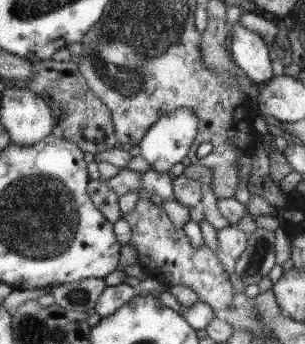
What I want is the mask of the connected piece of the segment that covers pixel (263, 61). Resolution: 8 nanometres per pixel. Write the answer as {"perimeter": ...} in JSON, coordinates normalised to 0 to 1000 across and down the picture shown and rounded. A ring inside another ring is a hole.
{"perimeter":[[[784,70],[764,73],[754,122],[757,172],[784,192],[816,230],[859,247],[892,227],[892,192],[879,169],[872,128],[833,93],[793,81]]]}

